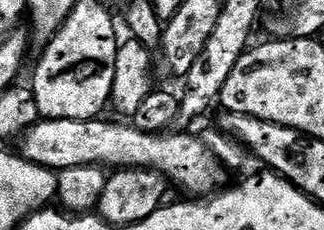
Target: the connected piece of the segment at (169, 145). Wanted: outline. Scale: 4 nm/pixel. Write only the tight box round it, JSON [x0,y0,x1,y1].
[21,118,225,197]

